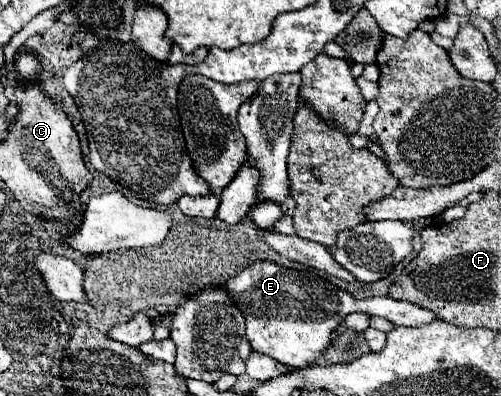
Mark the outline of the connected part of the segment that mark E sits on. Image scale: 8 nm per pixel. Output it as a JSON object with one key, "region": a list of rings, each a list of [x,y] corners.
{"region":[[[262,260],[250,264],[238,272],[238,276],[212,288],[224,290],[224,286],[228,286],[234,304],[246,318],[246,338],[252,350],[292,368],[304,368],[326,354],[326,350],[332,346],[332,332],[352,312],[390,318],[396,326],[422,326],[438,320],[434,312],[424,310],[412,302],[394,300],[390,296],[356,300],[348,292],[334,288],[328,280],[312,272],[290,270]]]}

